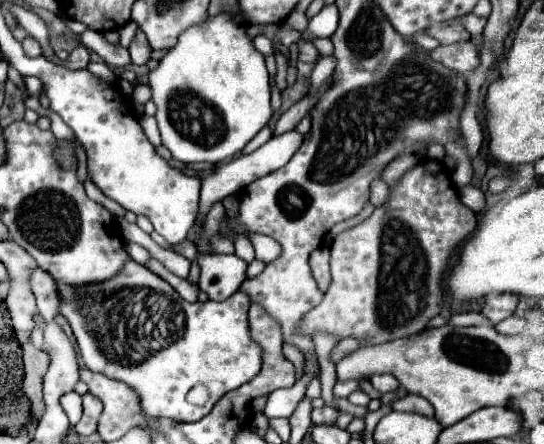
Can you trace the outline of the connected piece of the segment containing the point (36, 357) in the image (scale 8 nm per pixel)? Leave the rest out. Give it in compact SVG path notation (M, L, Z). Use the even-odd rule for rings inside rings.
M30 340L22 344L24 352L24 382L22 390L30 398L31 413L33 417L40 420L45 411L45 405L42 403L42 378L48 370L50 358L46 352L38 350Z

